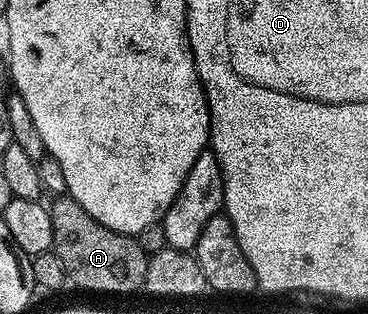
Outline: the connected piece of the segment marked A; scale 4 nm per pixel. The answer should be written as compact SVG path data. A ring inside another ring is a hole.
M67 194L59 195L49 205L54 227L53 253L62 261L69 281L90 292L126 294L144 285L149 255L129 234L114 232L98 224L77 201Z

